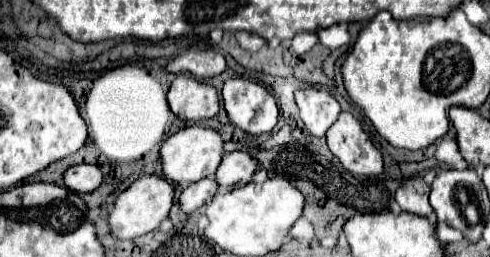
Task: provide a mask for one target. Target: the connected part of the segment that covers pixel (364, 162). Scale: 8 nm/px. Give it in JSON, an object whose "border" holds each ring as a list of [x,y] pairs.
{"border":[[[341,113],[327,131],[327,145],[341,165],[357,175],[381,175],[383,157],[351,113]]]}

